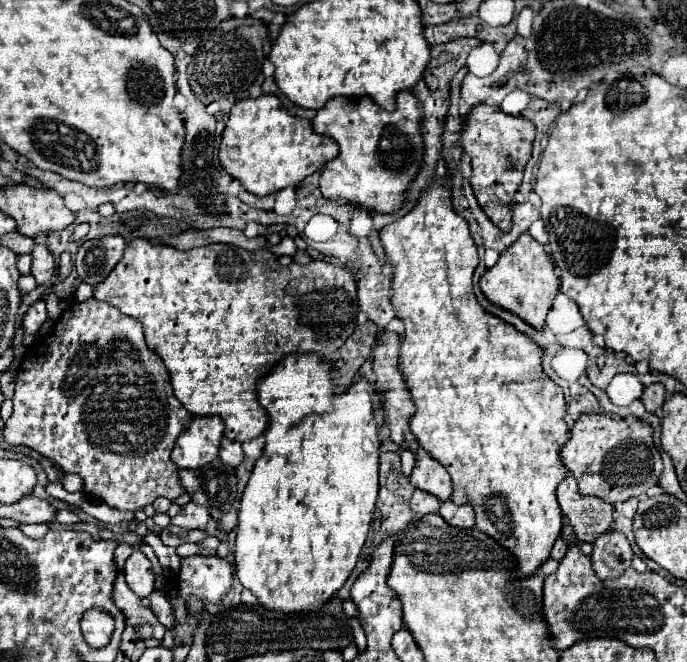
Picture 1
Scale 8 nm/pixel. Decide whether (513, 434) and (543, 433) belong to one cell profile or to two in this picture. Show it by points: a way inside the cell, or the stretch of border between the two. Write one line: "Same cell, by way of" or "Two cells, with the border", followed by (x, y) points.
Same cell, by way of (528, 434)

